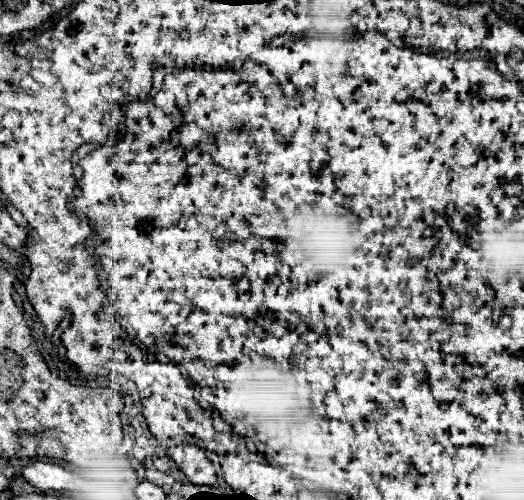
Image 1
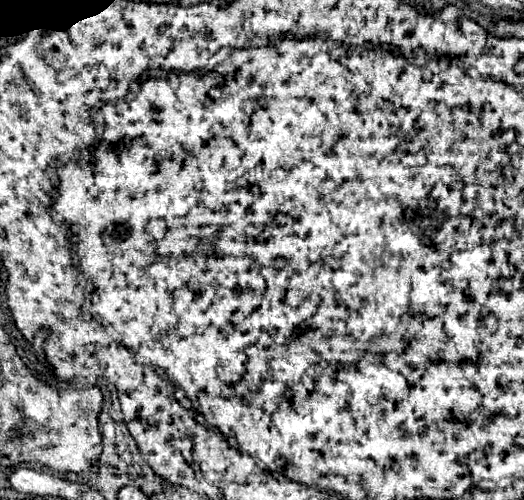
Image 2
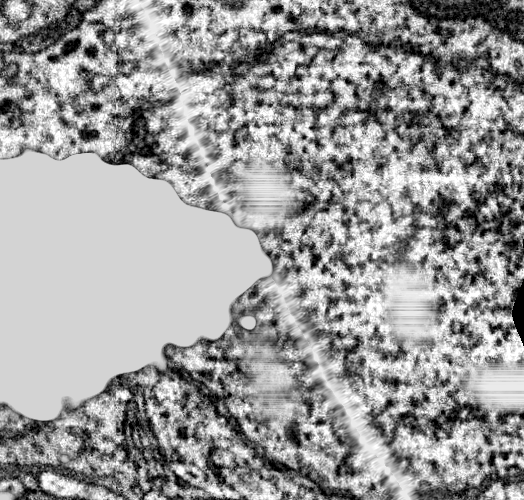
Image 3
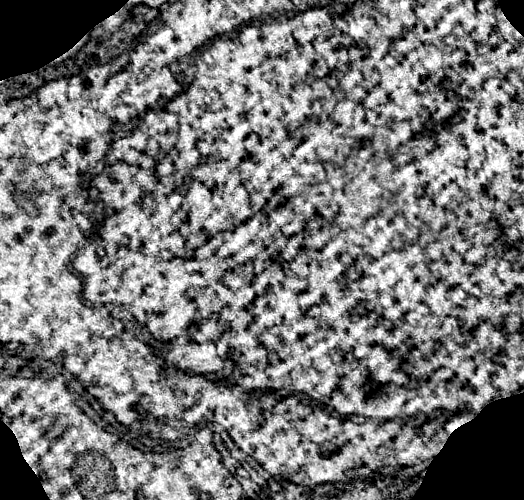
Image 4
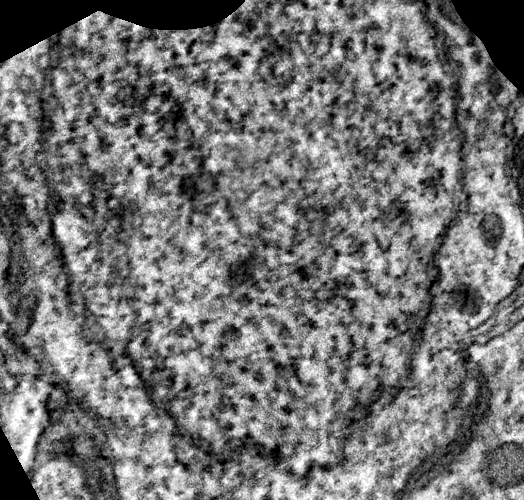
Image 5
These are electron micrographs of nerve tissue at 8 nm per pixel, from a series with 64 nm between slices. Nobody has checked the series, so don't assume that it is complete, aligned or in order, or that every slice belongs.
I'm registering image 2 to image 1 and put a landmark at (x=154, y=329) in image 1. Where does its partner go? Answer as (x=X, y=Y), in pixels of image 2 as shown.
(x=131, y=332)

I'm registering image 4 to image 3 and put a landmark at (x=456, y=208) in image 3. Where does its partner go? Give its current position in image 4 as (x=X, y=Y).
(x=416, y=122)

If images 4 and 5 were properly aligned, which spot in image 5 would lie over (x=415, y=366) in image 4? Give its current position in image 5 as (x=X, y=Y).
(x=412, y=139)

